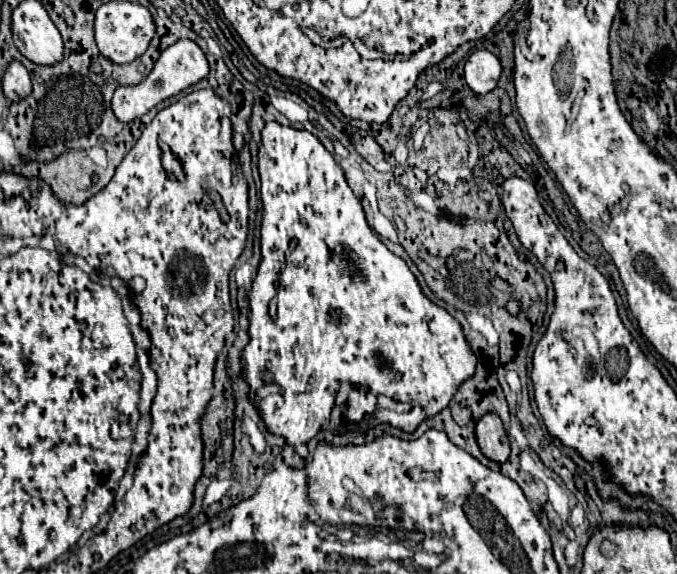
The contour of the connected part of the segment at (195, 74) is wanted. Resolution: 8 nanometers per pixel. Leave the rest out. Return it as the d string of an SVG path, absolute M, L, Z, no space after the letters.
M177 40L175 44L171 44L169 48L165 48L157 60L157 64L153 66L153 74L149 74L141 84L137 86L123 86L117 88L115 96L113 96L113 112L121 122L131 122L139 116L143 116L145 112L149 112L155 104L167 100L173 96L173 78L181 78L181 88L189 88L193 84L197 84L199 80L203 80L209 72L209 64L207 58L203 54L203 50L193 42L193 40Z

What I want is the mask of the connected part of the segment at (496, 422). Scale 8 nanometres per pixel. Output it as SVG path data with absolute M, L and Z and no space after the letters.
M485 414L475 426L475 436L481 452L495 462L505 462L509 458L509 438L505 434L503 422L497 414Z

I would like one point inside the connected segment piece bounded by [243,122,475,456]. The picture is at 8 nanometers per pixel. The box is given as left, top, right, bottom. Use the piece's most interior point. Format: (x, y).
(331, 302)

